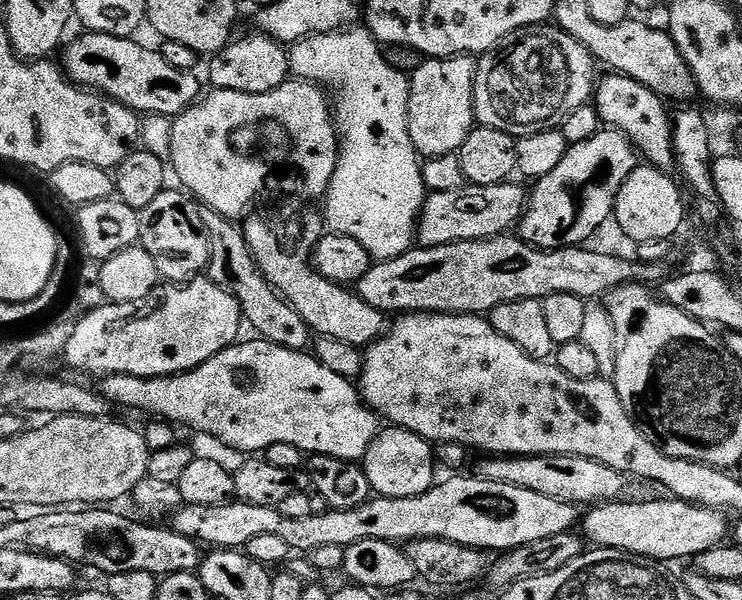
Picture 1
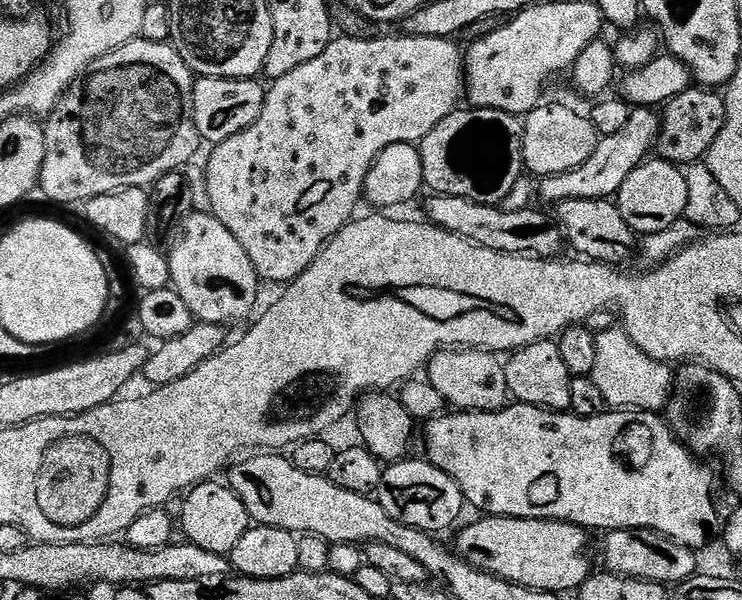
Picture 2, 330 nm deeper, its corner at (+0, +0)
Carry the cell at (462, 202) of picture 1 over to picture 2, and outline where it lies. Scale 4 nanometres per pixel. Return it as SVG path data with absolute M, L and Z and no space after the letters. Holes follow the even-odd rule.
M633 107L630 122L626 122L618 134L600 136L594 154L590 154L582 166L574 166L574 170L566 170L562 174L543 177L538 184L539 199L549 200L552 206L570 198L612 200L622 182L626 182L626 178L630 178L636 167L645 163L655 149L656 139L660 136L660 117L661 113L656 108Z

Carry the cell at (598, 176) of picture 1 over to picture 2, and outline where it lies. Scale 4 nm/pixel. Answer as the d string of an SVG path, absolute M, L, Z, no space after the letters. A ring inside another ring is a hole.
M689 86L678 98L663 105L660 117L660 136L656 139L655 151L659 159L669 164L689 166L703 161L714 145L726 122L725 97L719 91L703 86Z

